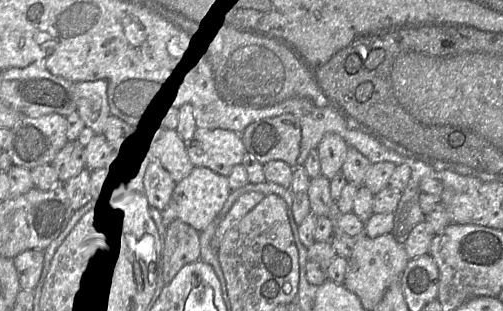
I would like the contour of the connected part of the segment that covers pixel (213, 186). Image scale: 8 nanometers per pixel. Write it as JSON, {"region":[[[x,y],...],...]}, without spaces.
{"region":[[[194,167],[186,178],[176,184],[169,207],[174,209],[176,218],[202,232],[218,215],[230,192],[228,177],[207,167]]]}

